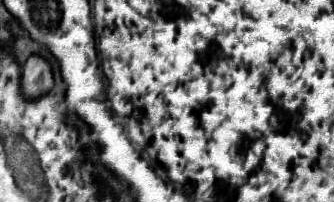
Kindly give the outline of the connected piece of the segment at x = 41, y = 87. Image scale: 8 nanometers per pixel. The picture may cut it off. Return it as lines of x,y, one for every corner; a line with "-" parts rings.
30,56
22,68
22,78
20,78
20,90
26,98
36,100
46,96
54,86
52,80
52,70
48,62
44,62
40,56

